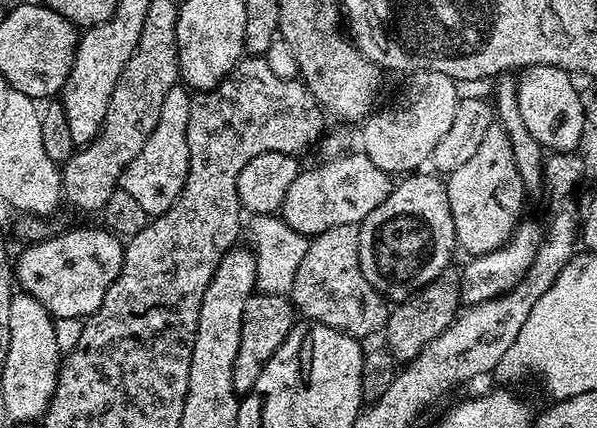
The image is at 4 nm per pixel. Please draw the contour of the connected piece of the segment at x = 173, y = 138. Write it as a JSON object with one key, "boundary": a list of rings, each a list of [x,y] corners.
{"boundary":[[[178,84],[166,92],[166,100],[162,100],[162,116],[158,116],[158,124],[154,124],[154,132],[142,144],[142,152],[130,160],[130,164],[125,168],[124,175],[120,178],[119,189],[130,192],[130,197],[143,208],[149,216],[165,214],[178,200],[178,196],[184,187],[184,181],[188,175],[188,125],[190,124],[190,104],[192,94],[183,85]]]}

